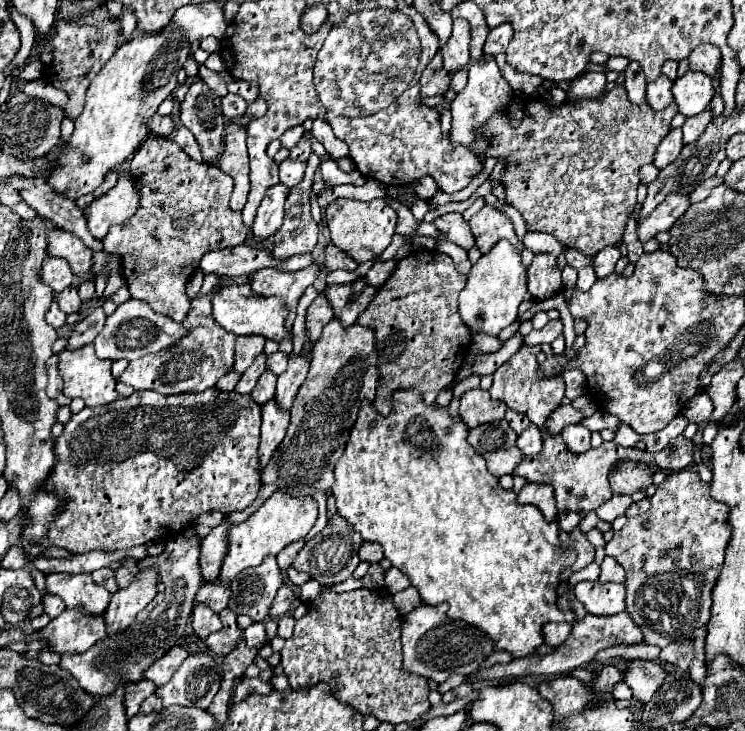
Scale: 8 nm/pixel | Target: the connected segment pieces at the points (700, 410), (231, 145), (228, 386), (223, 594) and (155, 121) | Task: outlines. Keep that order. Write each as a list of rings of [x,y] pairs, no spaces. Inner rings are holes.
[[[701,390],[701,392],[697,392],[697,394],[689,400],[689,404],[687,404],[685,410],[683,410],[683,416],[687,416],[689,422],[701,424],[701,422],[709,420],[711,412],[713,412],[713,402],[711,402],[711,398],[707,396],[707,392]]]
[[[229,124],[225,130],[223,152],[219,154],[219,168],[233,176],[235,188],[231,194],[231,210],[243,210],[249,196],[249,158],[247,158],[247,128],[239,124]]]
[[[233,370],[227,372],[227,374],[217,382],[217,390],[221,390],[221,392],[231,392],[231,390],[235,388],[235,384],[237,384],[239,378],[241,378],[241,376],[237,376]]]
[[[207,582],[197,592],[195,604],[203,602],[203,604],[209,604],[209,608],[213,608],[213,612],[221,612],[229,606],[229,598],[231,598],[229,586],[223,586],[223,584],[217,584],[217,582]]]
[[[153,114],[153,116],[149,118],[147,128],[149,128],[151,132],[159,134],[159,136],[169,136],[169,134],[175,132],[175,124],[173,124],[173,120],[171,120],[169,116],[159,116],[159,114]]]

